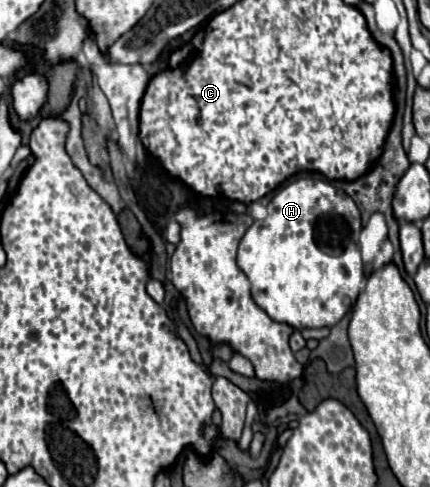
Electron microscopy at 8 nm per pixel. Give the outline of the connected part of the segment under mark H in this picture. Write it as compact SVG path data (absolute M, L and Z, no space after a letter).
M297 178L283 186L267 204L267 218L255 220L241 238L237 264L251 282L251 296L273 320L285 322L297 330L331 328L355 304L365 272L359 250L361 214L357 204L339 188L315 178Z

